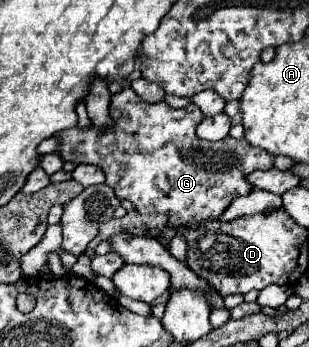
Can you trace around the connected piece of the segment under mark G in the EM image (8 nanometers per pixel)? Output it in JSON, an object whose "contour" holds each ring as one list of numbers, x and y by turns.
{"contour":[[129,86,121,92,113,94,110,102,111,116,115,126,109,130,91,128,69,128,55,136,61,142,59,154,65,162,77,164,97,164,105,170,107,186,111,186,117,198,127,198,141,214,169,214,169,226,181,224,201,224,205,218,217,218,225,212,233,198,247,196,253,186,247,182,247,176,255,170,269,170,273,168,273,154,265,150,257,150,249,146,245,138,235,140,231,136,223,138,221,142,205,142,197,138,195,128,203,120,201,110,195,104,187,104,185,108,171,108,165,102,149,104,141,100]]}

